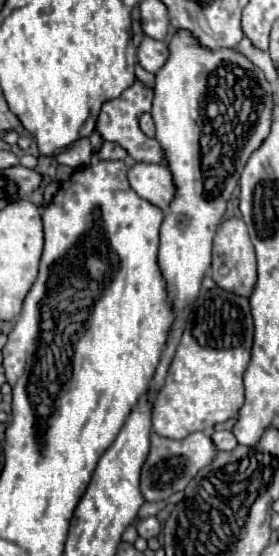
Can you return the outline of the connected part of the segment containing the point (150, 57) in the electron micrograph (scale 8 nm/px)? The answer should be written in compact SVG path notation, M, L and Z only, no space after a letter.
M148 36L142 38L142 44L138 48L138 60L146 72L156 74L164 66L166 58L168 58L166 42L160 42L160 40L154 40Z

